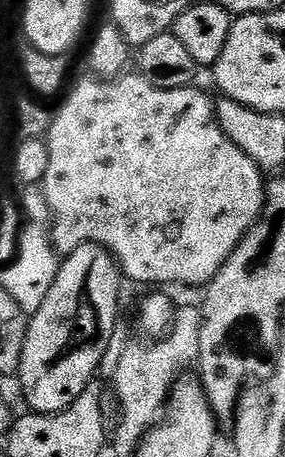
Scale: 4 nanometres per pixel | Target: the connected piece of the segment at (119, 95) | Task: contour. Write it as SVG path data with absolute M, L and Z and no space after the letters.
M126 72L119 77L114 77L109 80L103 80L95 76L87 77L88 78L80 79L79 82L75 84L74 91L72 91L70 95L68 95L69 93L65 95L65 98L67 97L66 103L59 108L58 112L56 110L56 113L53 115L53 122L50 125L48 141L46 142L47 150L50 153L50 163L48 164L46 177L40 183L40 189L43 197L46 198L47 208L52 219L50 223L50 240L54 243L54 249L58 251L59 255L65 256L84 244L95 242L96 245L103 246L105 250L110 251L110 255L112 255L114 261L118 264L119 271L121 271L129 281L131 278L134 282L179 282L182 286L205 287L216 276L216 272L220 272L220 268L226 263L228 256L238 247L242 237L250 231L251 226L257 222L259 215L262 214L262 208L266 204L266 188L264 185L263 171L258 169L258 165L256 165L252 159L248 156L244 156L244 152L240 148L236 148L236 144L232 144L232 140L228 140L228 136L224 136L224 132L218 123L218 117L214 115L214 108L216 105L215 99L213 97L210 99L204 91L198 90L199 87L197 85L165 90L164 88L156 88L149 80L142 77L142 75L137 72Z

